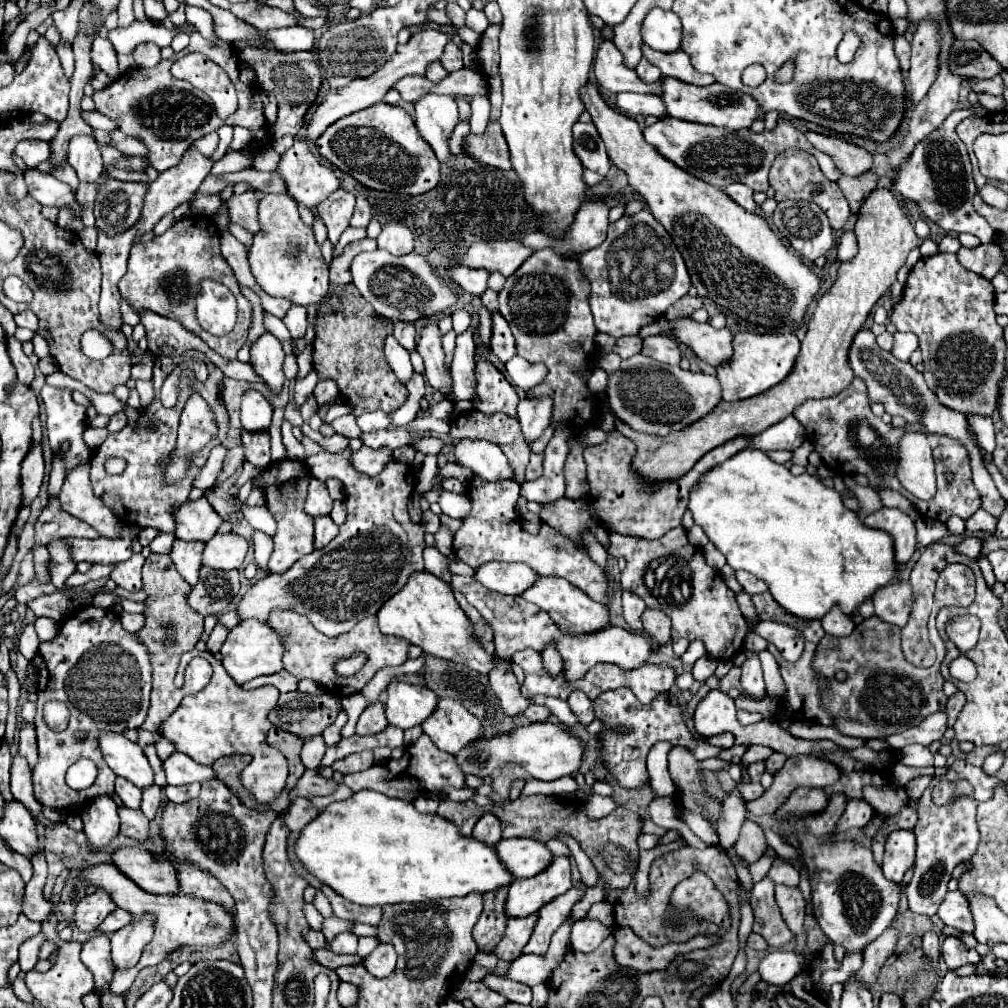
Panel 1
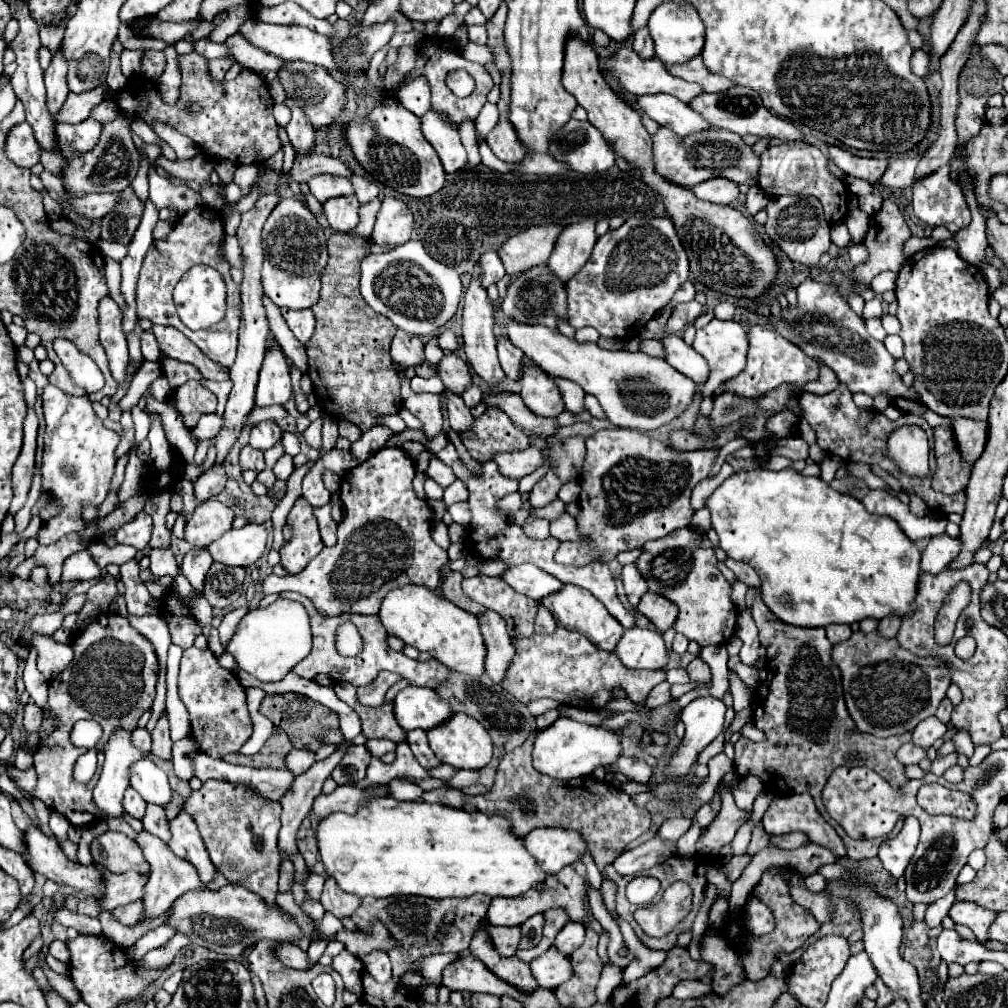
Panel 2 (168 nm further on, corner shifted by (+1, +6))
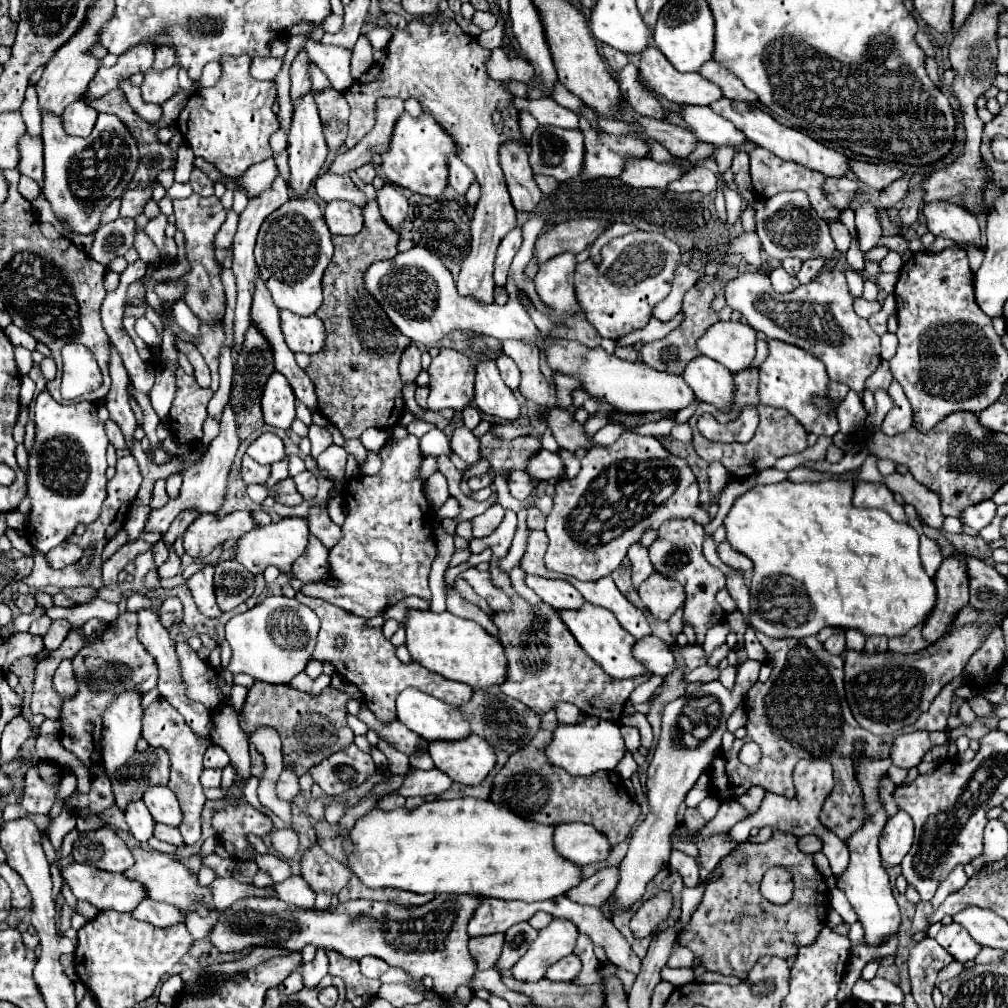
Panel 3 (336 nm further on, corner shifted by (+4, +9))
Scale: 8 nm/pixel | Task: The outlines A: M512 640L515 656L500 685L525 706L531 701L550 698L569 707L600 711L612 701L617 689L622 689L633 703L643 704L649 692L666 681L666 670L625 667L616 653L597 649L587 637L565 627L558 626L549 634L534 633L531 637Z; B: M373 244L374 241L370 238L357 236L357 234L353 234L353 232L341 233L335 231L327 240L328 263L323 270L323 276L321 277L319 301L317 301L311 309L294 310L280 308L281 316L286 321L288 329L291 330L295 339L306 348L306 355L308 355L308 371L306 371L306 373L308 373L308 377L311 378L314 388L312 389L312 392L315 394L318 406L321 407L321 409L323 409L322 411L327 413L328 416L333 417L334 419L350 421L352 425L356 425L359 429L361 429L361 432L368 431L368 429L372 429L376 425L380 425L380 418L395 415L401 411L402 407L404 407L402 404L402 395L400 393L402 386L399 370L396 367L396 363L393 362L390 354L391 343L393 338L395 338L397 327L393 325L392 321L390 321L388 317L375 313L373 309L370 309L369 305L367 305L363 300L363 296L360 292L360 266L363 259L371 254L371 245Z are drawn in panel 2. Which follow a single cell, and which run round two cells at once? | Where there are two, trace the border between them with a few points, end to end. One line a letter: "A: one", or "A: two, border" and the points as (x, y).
A: one
B: two, border (310, 309), (315, 319), (315, 328), (312, 336), (303, 345)

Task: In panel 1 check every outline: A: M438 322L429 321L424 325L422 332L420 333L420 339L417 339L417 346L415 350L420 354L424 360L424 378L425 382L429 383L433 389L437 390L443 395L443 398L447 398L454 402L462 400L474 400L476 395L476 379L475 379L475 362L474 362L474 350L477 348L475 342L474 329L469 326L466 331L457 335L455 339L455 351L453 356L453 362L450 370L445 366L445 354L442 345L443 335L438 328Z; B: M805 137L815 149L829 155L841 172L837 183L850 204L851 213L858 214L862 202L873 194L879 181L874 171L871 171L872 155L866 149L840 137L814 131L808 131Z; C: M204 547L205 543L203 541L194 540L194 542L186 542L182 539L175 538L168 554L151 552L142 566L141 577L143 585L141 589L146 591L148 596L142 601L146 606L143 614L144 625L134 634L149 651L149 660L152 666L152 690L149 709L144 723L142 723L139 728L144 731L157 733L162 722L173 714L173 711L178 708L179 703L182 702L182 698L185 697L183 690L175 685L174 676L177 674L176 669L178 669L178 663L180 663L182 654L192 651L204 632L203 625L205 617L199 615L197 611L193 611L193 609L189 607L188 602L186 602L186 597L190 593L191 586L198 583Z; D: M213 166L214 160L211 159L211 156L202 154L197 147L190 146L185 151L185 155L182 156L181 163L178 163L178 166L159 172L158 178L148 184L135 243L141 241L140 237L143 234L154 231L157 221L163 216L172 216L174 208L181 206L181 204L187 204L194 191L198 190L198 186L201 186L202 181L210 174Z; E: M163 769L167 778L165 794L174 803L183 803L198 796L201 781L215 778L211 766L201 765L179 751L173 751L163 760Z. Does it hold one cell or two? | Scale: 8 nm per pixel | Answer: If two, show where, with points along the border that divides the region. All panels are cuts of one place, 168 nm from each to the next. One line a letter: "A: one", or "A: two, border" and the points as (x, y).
A: two, border (450, 370), (448, 372), (451, 377), (450, 396), (453, 400)
B: two, border (870, 170), (856, 175), (841, 174)
C: two, border (168, 554), (177, 572), (191, 585)
D: one
E: two, border (200, 783), (194, 781), (179, 785), (167, 784)

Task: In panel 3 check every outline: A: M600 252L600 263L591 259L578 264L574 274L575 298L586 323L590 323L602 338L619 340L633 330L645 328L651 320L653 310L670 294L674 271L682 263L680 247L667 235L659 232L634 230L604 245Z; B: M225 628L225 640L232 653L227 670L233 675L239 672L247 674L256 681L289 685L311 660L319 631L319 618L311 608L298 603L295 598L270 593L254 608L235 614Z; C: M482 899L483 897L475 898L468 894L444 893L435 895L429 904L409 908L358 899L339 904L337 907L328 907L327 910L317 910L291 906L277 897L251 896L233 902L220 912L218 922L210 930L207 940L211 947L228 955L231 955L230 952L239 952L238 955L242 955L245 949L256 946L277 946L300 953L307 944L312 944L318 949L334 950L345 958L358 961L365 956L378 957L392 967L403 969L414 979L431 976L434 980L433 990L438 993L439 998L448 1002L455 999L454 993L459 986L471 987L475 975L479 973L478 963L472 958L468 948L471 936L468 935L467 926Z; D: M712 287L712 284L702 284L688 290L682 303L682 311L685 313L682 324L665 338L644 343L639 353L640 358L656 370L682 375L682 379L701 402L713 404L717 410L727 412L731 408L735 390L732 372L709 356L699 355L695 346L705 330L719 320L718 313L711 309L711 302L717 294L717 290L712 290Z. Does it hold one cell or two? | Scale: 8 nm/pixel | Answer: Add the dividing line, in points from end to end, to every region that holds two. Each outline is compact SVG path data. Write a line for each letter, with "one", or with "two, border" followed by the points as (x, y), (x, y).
A: one
B: one
C: one
D: two, border (698, 355), (686, 364), (681, 374)

